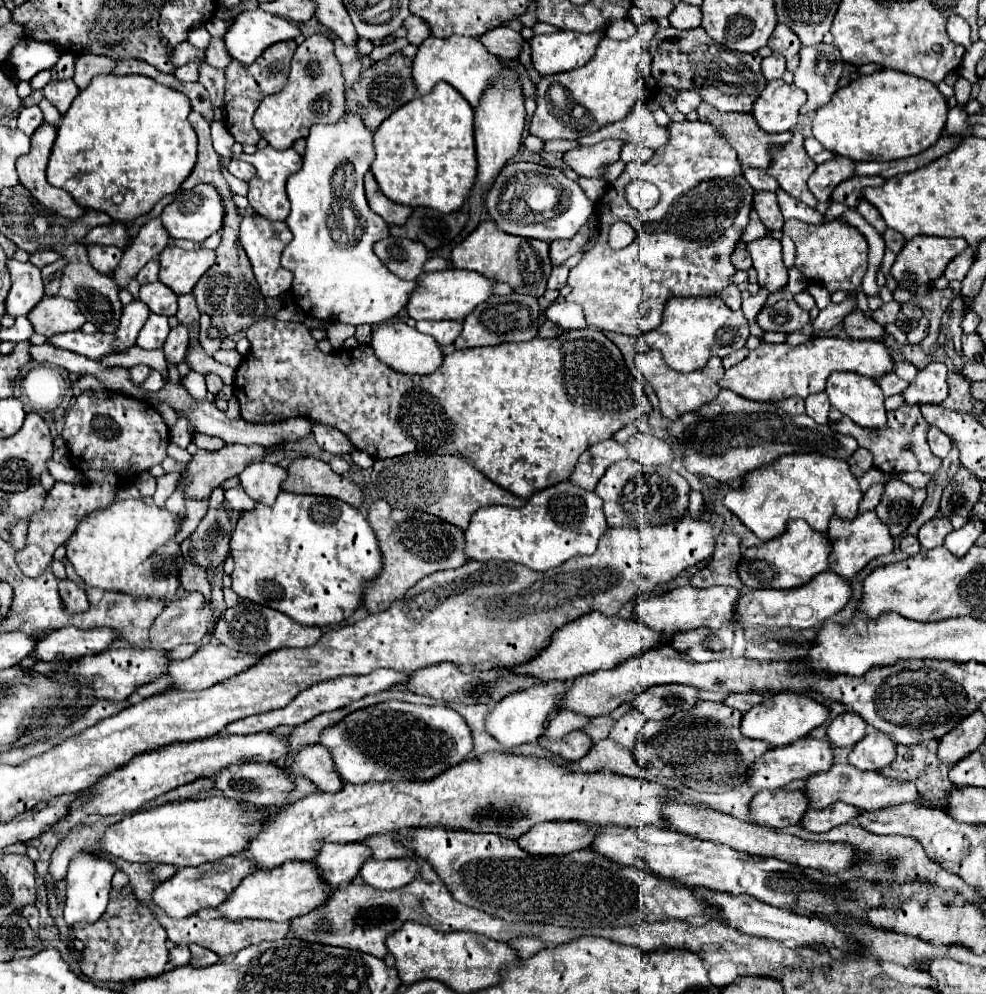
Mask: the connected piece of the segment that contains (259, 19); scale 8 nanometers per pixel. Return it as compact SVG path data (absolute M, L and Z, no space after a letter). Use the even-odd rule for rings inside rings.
M255 8L237 14L223 40L225 40L227 54L233 60L249 66L271 44L297 38L299 34L301 30L295 22Z

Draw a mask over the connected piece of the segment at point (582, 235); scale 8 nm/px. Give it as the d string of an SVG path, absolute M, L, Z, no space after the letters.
M589 220L577 234L573 240L553 240L551 246L549 246L549 256L551 256L551 262L557 266L557 264L563 264L569 256L573 256L575 252L579 252L587 240L589 240L589 234L591 234L592 220Z

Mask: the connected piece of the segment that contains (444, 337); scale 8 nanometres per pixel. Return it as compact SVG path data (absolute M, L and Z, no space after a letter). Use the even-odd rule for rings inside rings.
M423 320L423 322L417 322L415 328L419 332L423 332L423 334L433 336L441 348L447 348L461 334L463 322L455 322L455 320L439 320L439 322L435 322L435 320Z

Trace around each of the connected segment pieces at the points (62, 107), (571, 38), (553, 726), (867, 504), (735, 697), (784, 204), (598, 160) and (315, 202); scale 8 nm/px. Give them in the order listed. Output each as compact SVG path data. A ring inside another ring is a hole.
M61 80L61 82L49 82L45 88L43 88L43 96L59 110L59 114L63 116L71 102L75 100L75 96L79 94L79 88L75 86L73 80Z
M569 30L533 36L531 40L533 66L539 74L547 76L579 68L593 58L601 38L603 38L601 32L577 34Z
M559 710L557 716L549 722L545 736L557 740L557 738L563 738L565 734L569 734L573 730L581 730L589 722L591 722L591 718L587 718L587 716L581 716L581 714L571 712L571 710Z
M877 482L877 484L873 484L873 486L863 494L863 500L859 502L859 512L875 510L877 502L879 502L881 496L883 496L883 484L885 484L885 482Z
M747 692L747 694L731 694L725 698L725 704L739 710L739 712L747 712L751 710L755 704L759 704L763 700L761 694L757 692Z
M777 190L777 200L779 200L779 206L781 206L781 212L785 218L797 218L797 220L803 220L803 222L809 222L809 224L823 224L823 216L819 212L815 212L813 208L809 208L807 204L791 198L785 190Z
M603 140L593 146L577 146L569 152L565 152L563 160L579 176L603 178L605 168L619 160L621 146L623 146L623 142L617 142L617 140Z
M345 114L335 126L311 126L303 168L287 180L291 214L285 222L293 232L293 240L283 250L281 266L293 272L291 294L305 316L325 322L345 322L353 326L381 324L405 308L411 290L417 286L415 282L407 282L391 274L373 252L373 244L387 238L389 230L385 220L369 208L363 192L363 176L369 172L373 160L373 132L367 130L355 114Z

